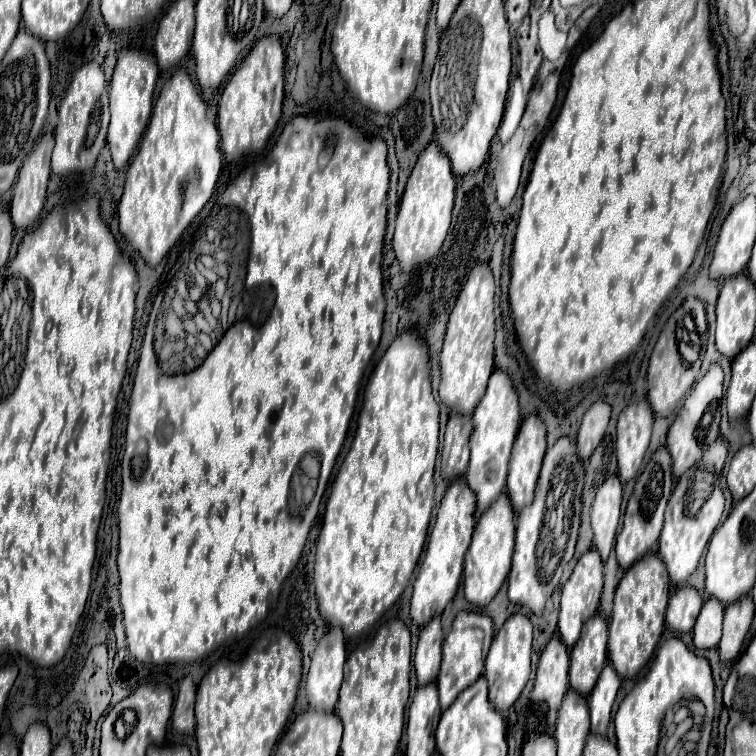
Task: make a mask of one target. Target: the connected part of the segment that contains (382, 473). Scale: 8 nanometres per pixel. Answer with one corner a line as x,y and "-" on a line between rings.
413,330
397,336
375,366
357,420
355,440
345,456
325,504
325,516
315,554
315,594
321,616
341,626
345,636
371,628
379,616
401,596
425,546
433,510
433,470
439,449
439,406
431,394
429,346

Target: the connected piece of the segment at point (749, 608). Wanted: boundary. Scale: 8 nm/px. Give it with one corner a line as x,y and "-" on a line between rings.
743,596
741,600
737,600
725,608
723,638
717,646
723,662
731,662
739,656
745,634
749,632
749,626
753,622
753,614
755,614
755,604
753,604
751,596

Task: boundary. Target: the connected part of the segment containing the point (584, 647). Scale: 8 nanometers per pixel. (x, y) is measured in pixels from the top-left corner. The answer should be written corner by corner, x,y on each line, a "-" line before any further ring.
595,614
585,622
577,644
571,650
569,682
571,688
589,694
607,660
607,620

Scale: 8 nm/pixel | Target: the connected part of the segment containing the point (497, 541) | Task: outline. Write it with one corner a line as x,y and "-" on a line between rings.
501,494
479,518
471,546
465,554
465,564
463,564
463,590
465,598
471,604
477,606
487,606
501,584
505,582
509,568
511,568
511,554
513,554
513,544
515,544
515,512
513,506
507,498
507,494

